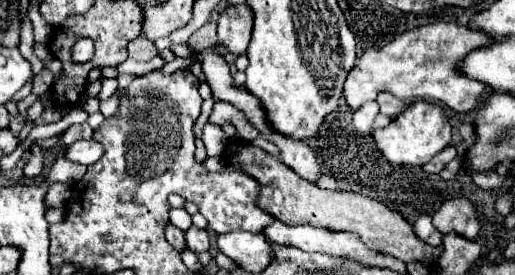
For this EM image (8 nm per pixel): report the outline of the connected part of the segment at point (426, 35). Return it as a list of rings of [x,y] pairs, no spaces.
[[[433,22],[407,30],[393,38],[383,48],[365,50],[345,80],[343,98],[351,110],[357,110],[367,100],[375,100],[379,92],[391,92],[401,100],[439,100],[455,112],[475,110],[489,92],[481,82],[469,80],[455,70],[457,60],[477,46],[485,46],[487,36],[481,30],[471,30],[455,22]]]

